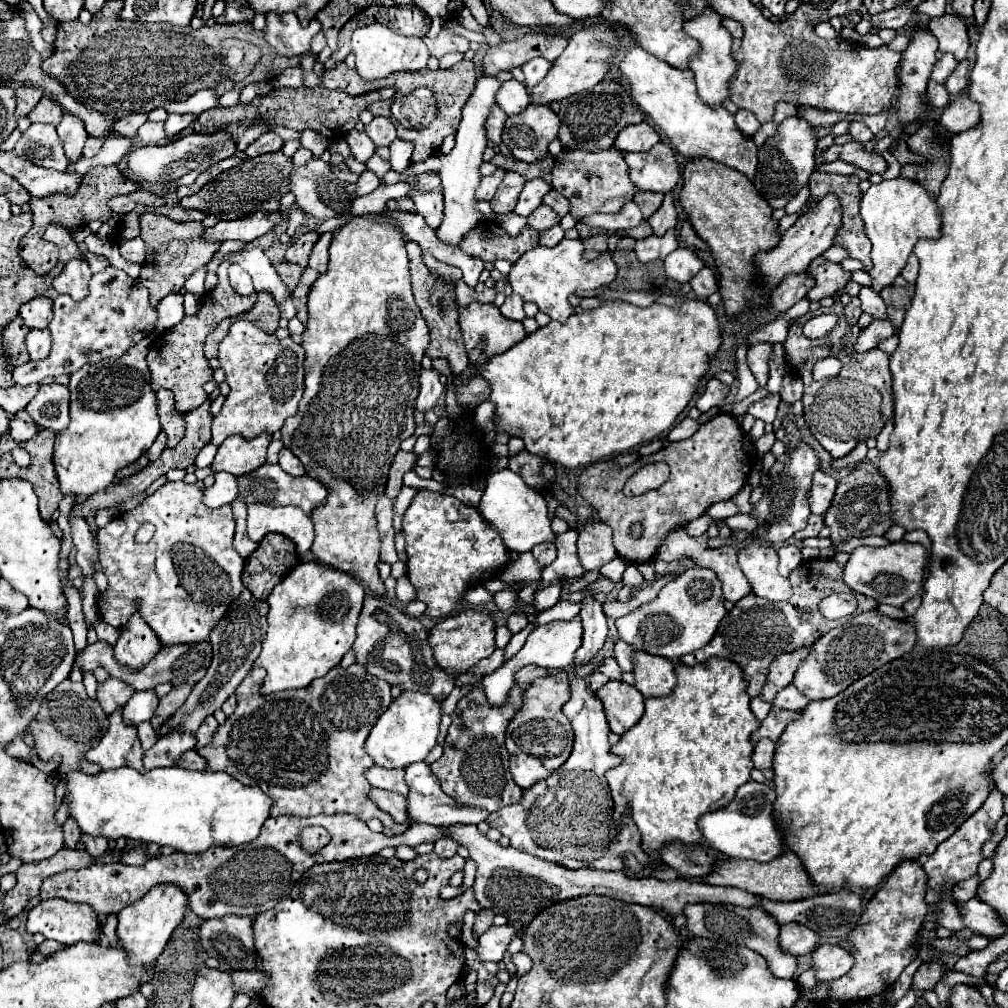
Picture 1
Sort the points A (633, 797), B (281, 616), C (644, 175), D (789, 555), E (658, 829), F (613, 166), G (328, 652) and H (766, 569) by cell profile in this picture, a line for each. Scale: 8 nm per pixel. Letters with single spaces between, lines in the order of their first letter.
A E
B G
C
D
F
H

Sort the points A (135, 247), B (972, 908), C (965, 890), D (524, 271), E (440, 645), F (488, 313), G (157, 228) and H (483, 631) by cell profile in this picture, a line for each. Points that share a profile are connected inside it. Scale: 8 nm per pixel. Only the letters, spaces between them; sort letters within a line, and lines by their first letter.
A
B
C
D
E H
F
G

